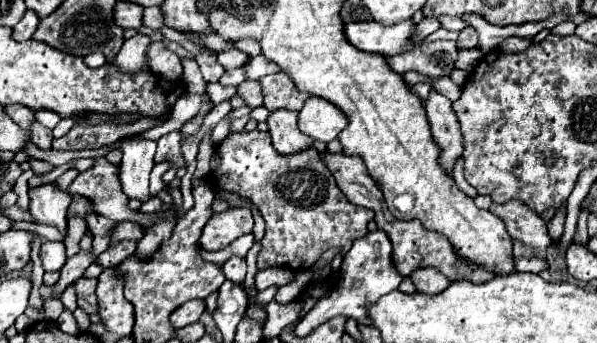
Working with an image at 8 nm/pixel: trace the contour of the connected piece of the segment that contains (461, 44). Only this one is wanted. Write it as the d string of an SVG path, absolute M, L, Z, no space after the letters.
M468 27L468 29L460 31L460 37L456 41L456 47L458 47L458 51L478 49L478 33L474 31L474 27Z

